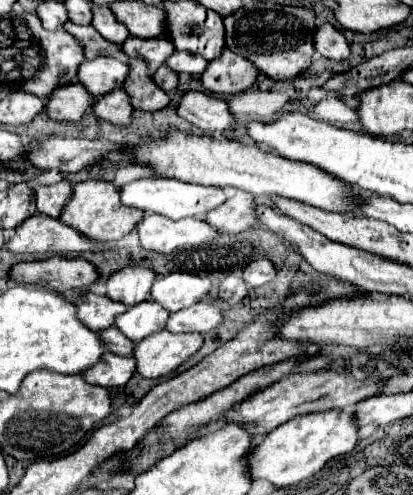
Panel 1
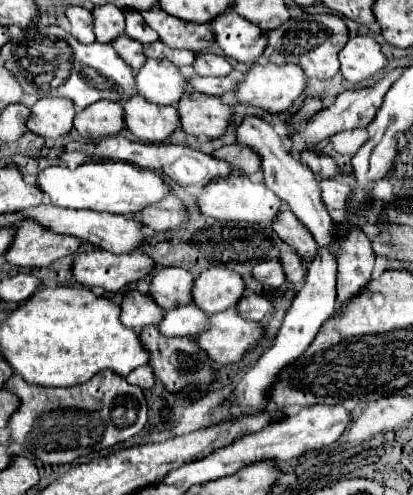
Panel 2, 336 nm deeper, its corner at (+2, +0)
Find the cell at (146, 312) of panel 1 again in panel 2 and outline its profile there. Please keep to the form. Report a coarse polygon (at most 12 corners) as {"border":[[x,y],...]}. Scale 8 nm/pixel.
{"border":[[186,304],[168,310],[160,322],[164,336],[198,336],[210,316]]}

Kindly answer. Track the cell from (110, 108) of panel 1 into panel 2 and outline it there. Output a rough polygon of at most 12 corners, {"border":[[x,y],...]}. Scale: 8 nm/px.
{"border":[[136,94],[124,104],[126,126],[142,142],[164,142],[180,118]]}

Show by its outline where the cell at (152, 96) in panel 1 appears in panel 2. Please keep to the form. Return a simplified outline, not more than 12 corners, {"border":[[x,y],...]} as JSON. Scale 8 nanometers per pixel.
{"border":[[200,92],[178,104],[182,130],[222,138],[232,104]]}

